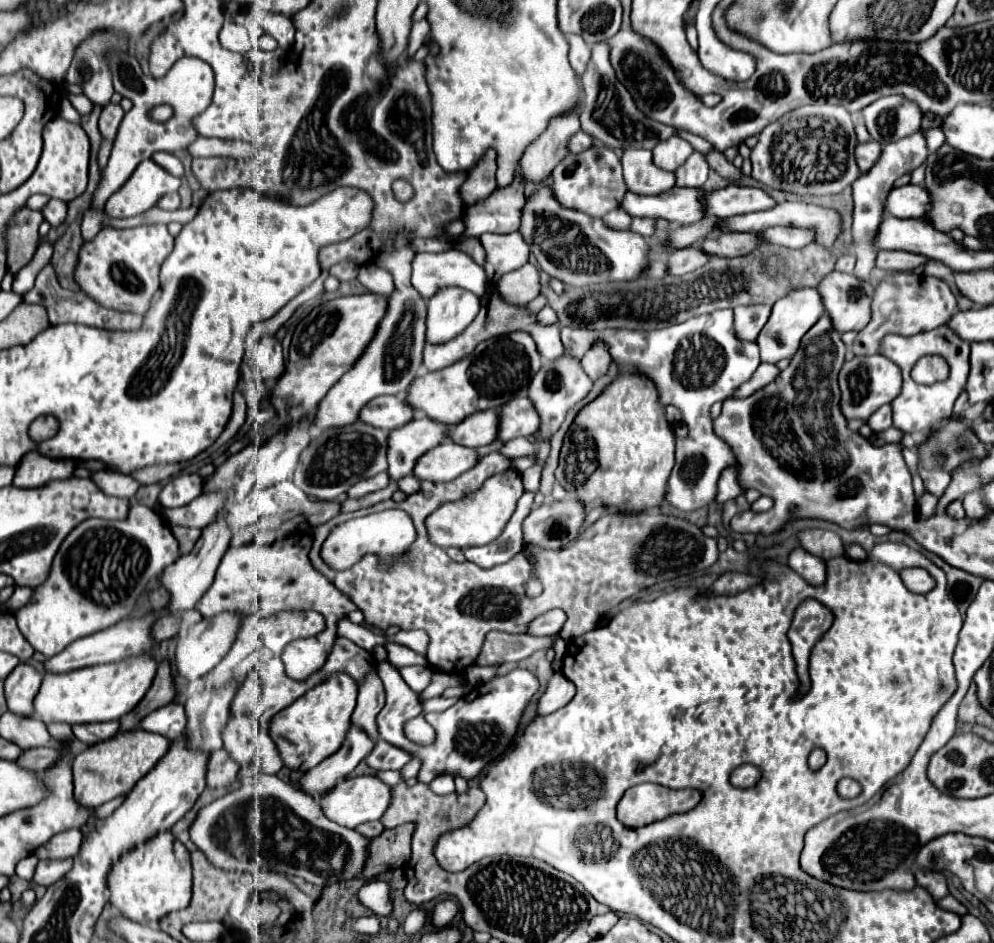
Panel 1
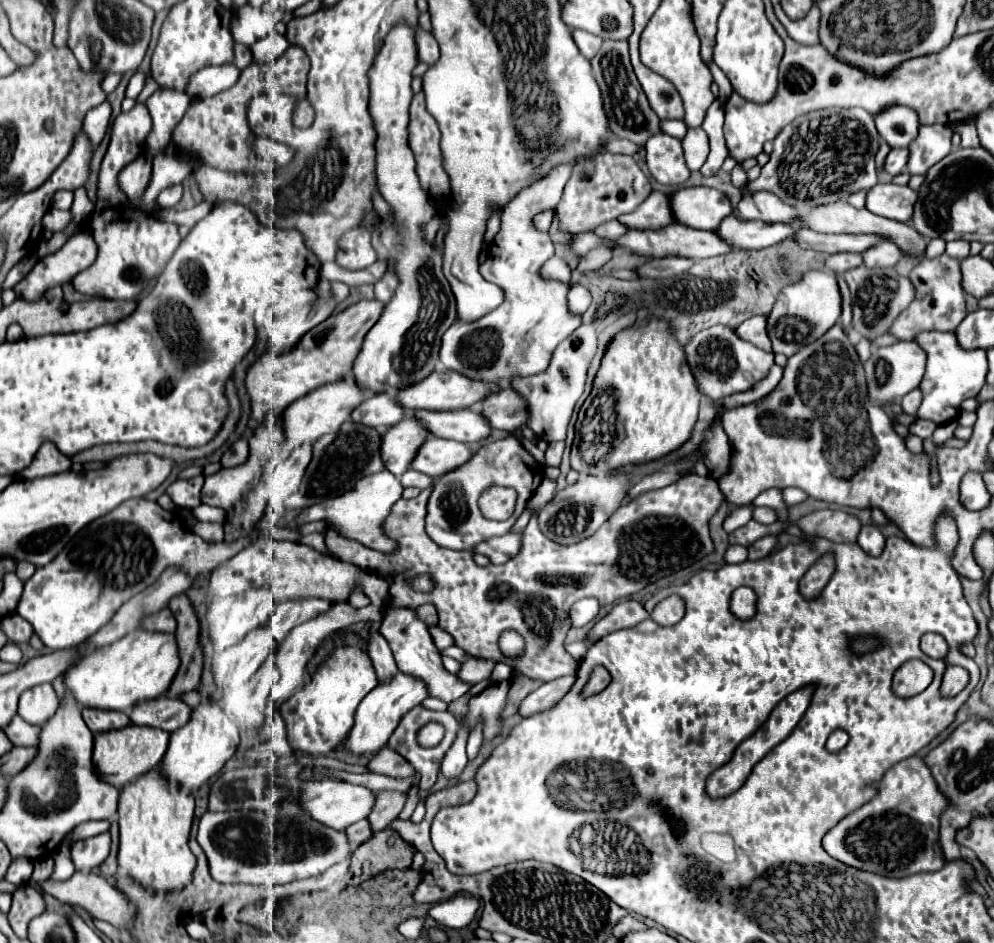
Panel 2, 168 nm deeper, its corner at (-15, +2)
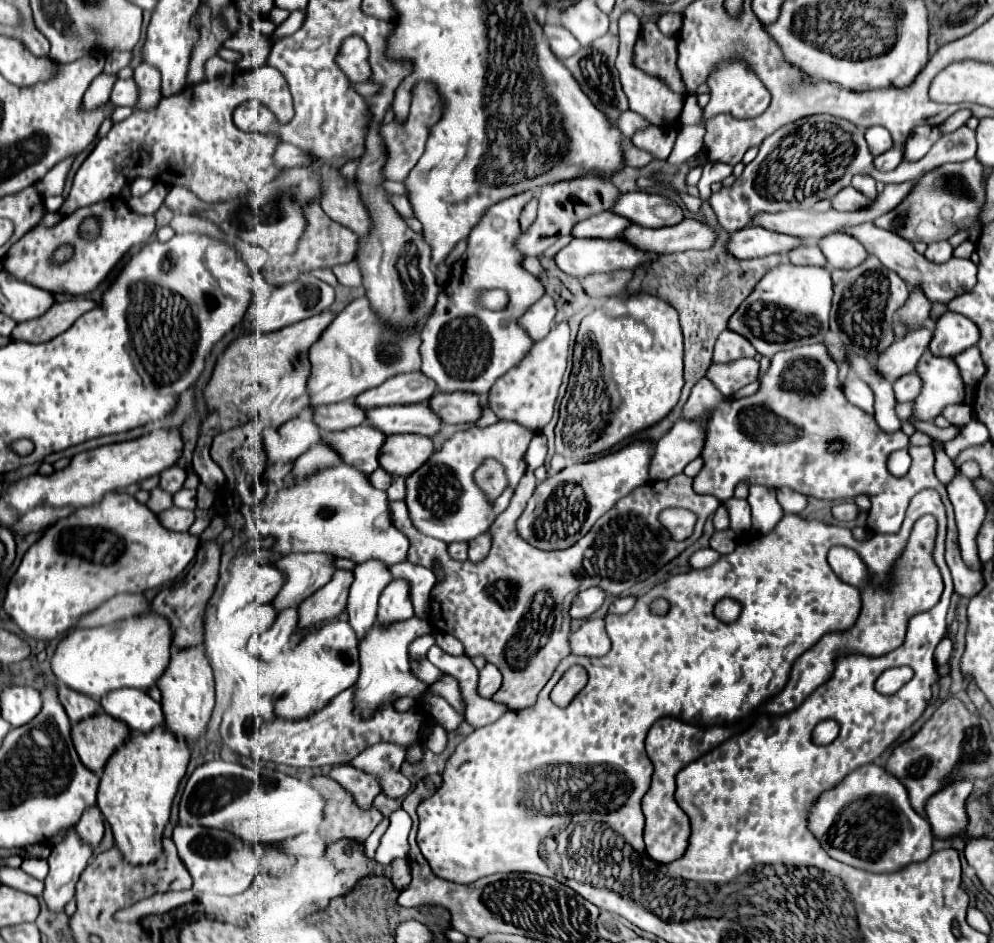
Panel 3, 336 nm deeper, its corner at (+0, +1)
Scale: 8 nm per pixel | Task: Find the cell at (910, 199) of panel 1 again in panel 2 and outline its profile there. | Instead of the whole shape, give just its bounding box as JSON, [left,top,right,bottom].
[866,184,916,222]

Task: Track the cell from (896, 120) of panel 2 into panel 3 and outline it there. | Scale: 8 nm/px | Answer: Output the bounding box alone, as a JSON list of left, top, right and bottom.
[865,127,893,157]

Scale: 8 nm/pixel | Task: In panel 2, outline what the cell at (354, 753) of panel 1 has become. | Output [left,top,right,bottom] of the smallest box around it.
[344,672,428,758]

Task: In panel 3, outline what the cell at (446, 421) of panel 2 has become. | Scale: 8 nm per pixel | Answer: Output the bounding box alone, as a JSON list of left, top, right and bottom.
[365,403,441,435]

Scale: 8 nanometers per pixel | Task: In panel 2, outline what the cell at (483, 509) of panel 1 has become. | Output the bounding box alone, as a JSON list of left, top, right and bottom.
[426,436,544,550]

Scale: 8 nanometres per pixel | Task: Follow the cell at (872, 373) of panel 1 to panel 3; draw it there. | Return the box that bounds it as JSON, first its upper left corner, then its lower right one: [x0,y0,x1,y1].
[877,327,931,381]

